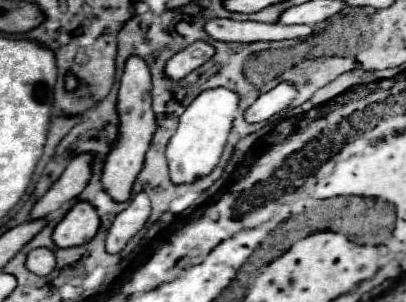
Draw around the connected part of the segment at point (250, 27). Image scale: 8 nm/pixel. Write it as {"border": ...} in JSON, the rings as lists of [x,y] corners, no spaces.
{"border":[[[212,19],[204,25],[204,31],[216,41],[284,41],[312,35],[310,25],[282,25],[282,23],[256,23],[256,21],[234,21],[234,19]]]}

